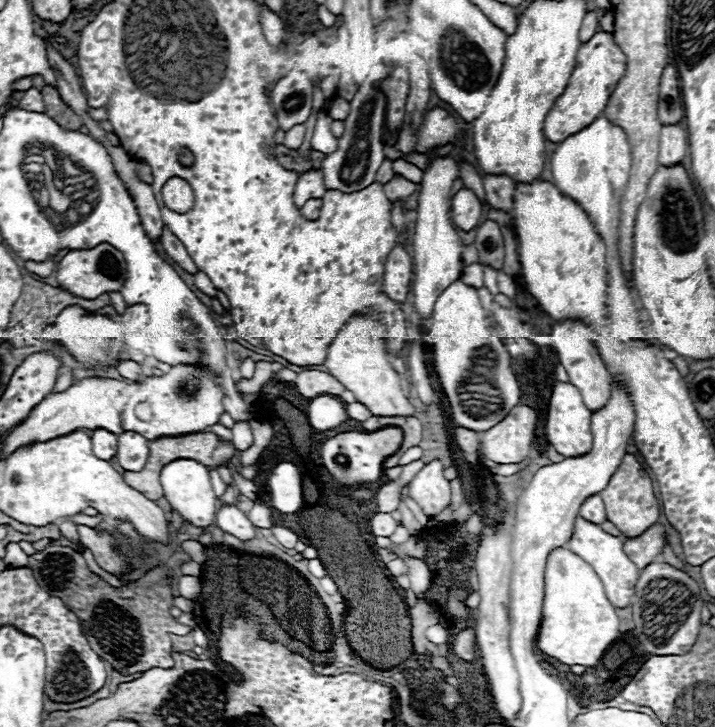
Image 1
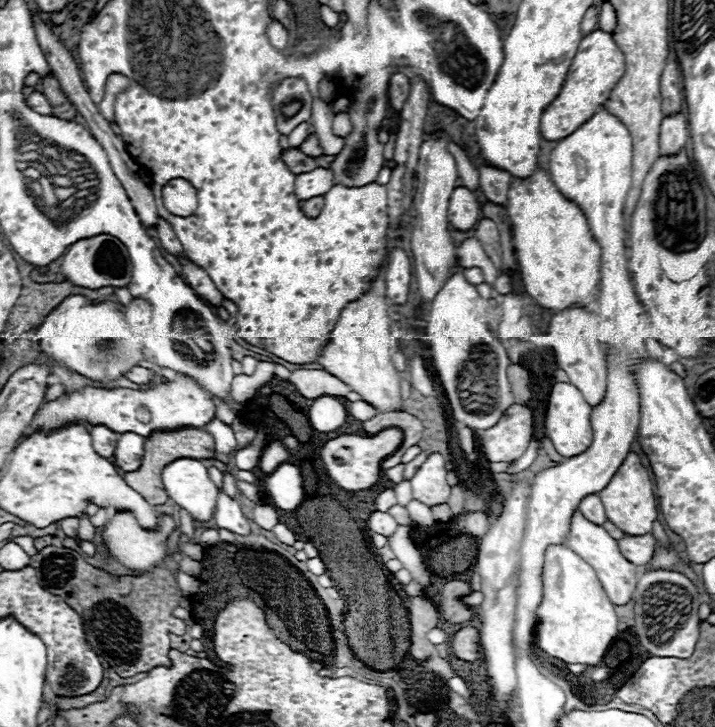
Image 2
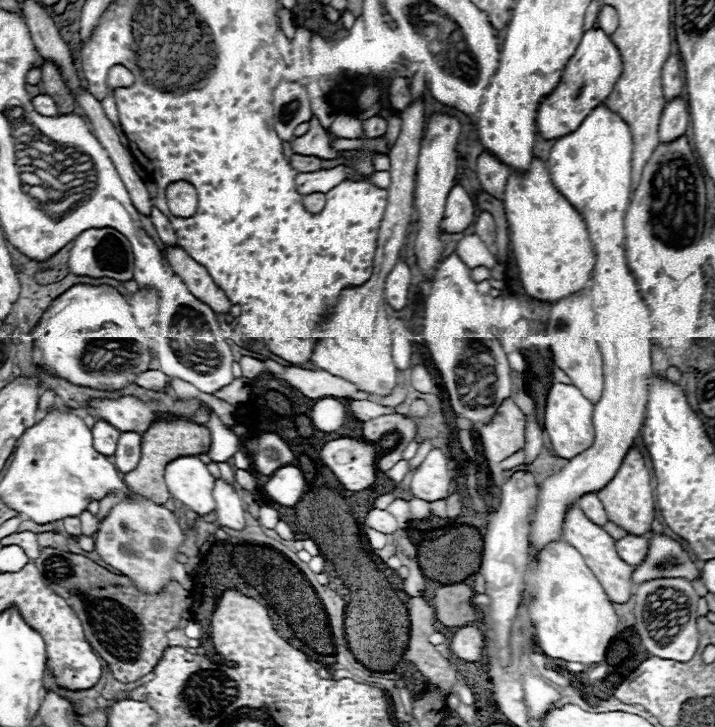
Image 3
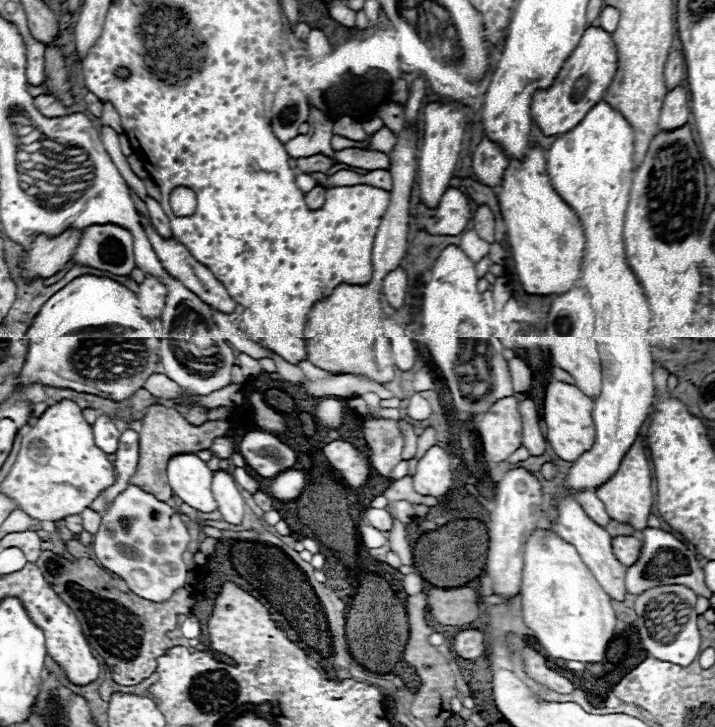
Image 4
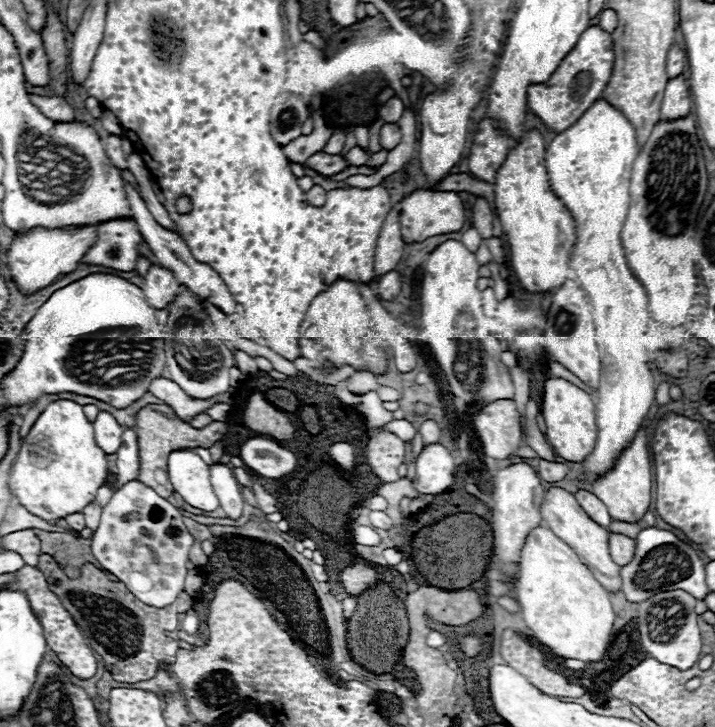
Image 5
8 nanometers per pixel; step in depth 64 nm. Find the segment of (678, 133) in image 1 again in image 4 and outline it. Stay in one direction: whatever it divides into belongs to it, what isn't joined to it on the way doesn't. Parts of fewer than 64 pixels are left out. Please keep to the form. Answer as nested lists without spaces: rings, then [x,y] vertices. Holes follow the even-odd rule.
[[[678,86],[678,88],[670,90],[666,94],[666,98],[664,98],[658,128],[670,132],[670,130],[676,130],[676,128],[684,126],[688,120],[690,120],[688,92],[686,92],[684,86]]]

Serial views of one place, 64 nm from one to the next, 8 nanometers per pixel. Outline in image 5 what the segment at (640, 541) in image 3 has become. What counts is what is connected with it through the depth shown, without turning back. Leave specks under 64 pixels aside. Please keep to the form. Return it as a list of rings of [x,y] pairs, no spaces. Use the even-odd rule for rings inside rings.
[[[614,532],[610,534],[610,556],[614,558],[614,562],[618,562],[618,566],[626,566],[634,558],[634,550],[636,550],[634,538]]]

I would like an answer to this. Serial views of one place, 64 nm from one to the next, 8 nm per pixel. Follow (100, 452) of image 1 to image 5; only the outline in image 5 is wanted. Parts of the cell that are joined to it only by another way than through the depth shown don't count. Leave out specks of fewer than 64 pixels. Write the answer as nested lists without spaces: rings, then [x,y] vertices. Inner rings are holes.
[[[100,412],[98,418],[94,420],[94,438],[96,444],[106,452],[114,454],[120,446],[120,436],[122,436],[122,426],[116,422],[116,418],[108,412]]]

